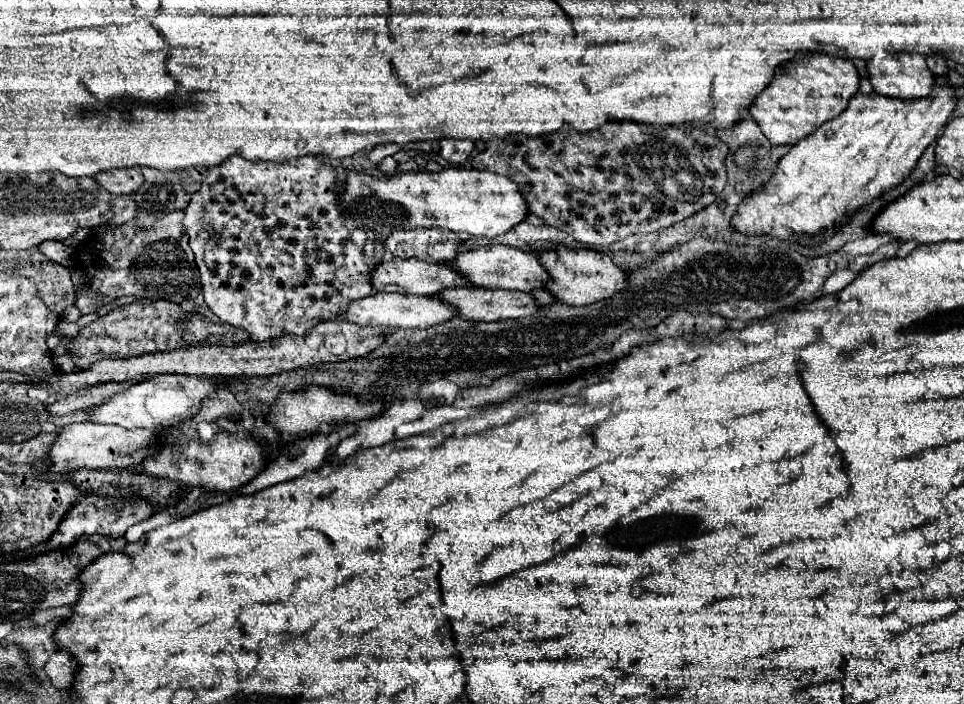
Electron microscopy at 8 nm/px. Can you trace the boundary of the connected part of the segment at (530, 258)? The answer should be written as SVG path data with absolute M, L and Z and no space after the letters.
M483 246L479 250L461 252L453 262L453 268L459 270L469 282L481 288L509 288L509 290L531 292L535 288L545 288L545 284L551 278L549 272L541 266L537 254L511 246Z

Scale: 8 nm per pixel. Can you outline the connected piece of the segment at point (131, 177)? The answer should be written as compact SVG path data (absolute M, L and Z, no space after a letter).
M121 168L121 170L109 170L95 176L95 180L113 196L121 194L133 194L143 184L141 168Z

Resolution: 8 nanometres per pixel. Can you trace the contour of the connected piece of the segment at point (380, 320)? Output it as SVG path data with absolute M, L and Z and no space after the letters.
M377 292L367 298L355 300L349 304L347 322L355 322L359 326L375 326L381 330L397 330L397 328L429 328L437 326L441 322L447 322L457 316L457 308L439 300L437 296L409 296L409 294L389 294L389 292Z

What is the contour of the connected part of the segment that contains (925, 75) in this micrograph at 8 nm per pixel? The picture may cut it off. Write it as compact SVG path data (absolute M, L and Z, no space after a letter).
M887 54L881 60L869 60L867 68L875 92L887 98L927 98L935 86L933 72L921 54Z

